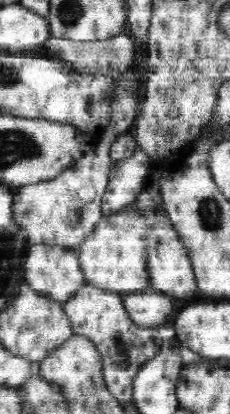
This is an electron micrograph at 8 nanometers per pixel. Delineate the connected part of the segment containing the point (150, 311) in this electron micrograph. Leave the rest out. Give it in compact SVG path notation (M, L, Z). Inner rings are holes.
M149 288L124 294L123 302L131 320L137 326L151 329L153 326L165 324L173 314L173 304L169 298L170 295Z

